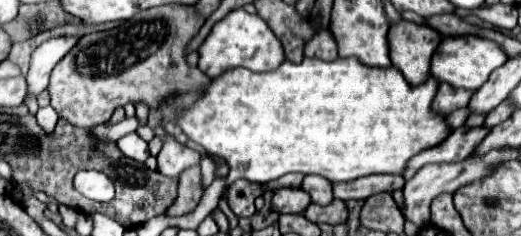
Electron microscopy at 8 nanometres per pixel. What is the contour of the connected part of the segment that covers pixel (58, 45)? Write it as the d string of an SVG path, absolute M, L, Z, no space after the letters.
M56 37L56 39L46 41L44 45L40 45L32 53L30 71L26 73L26 83L28 83L28 91L26 93L28 95L38 97L48 87L50 71L76 45L76 41L78 39L74 39L74 37Z

